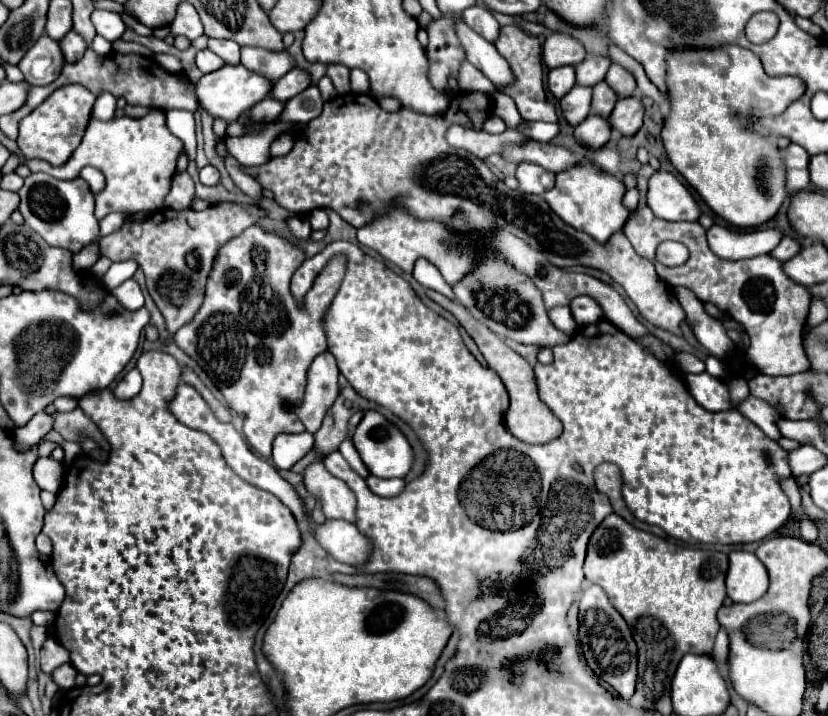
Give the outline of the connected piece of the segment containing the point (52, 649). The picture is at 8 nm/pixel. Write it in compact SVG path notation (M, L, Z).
M47 638L47 642L41 648L41 670L43 672L53 672L57 666L69 662L69 652L55 640Z

